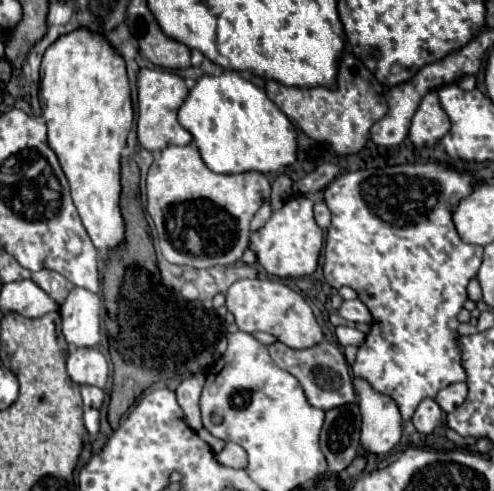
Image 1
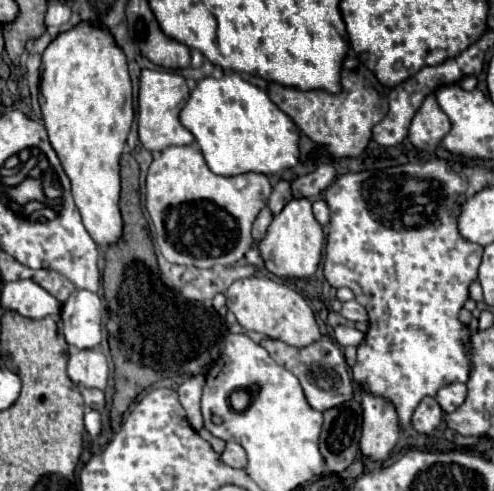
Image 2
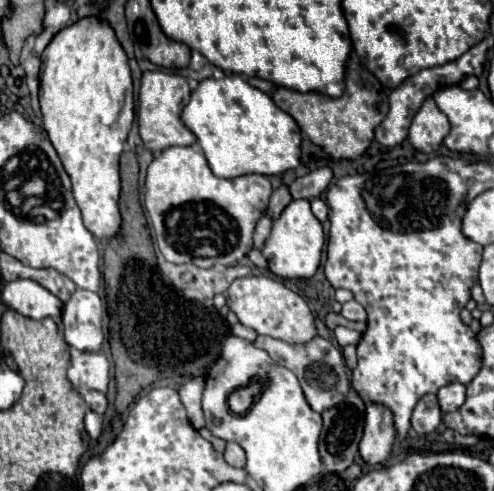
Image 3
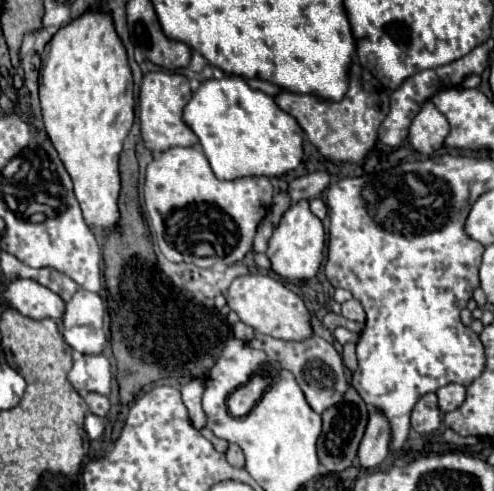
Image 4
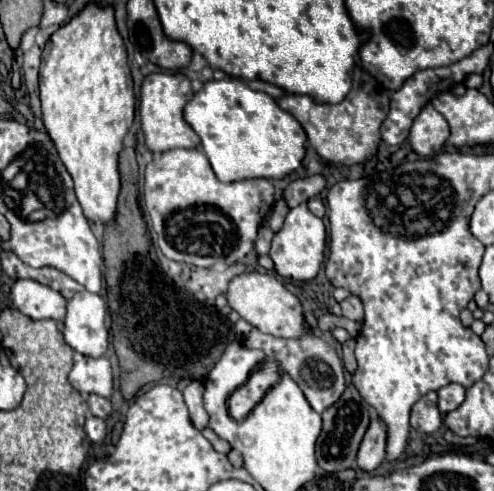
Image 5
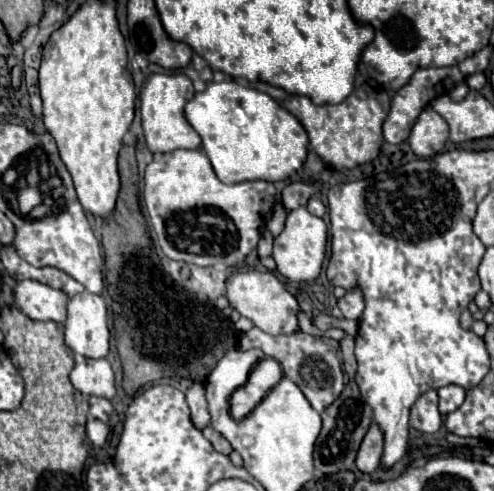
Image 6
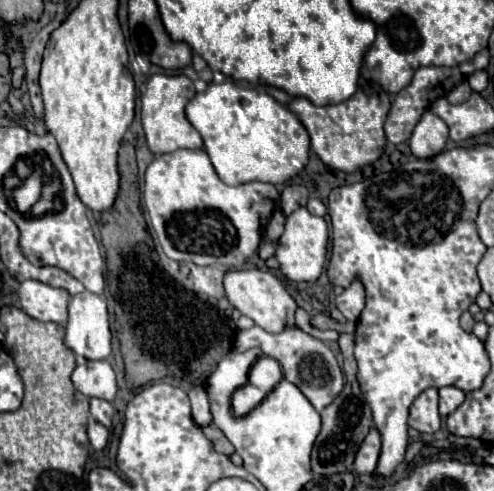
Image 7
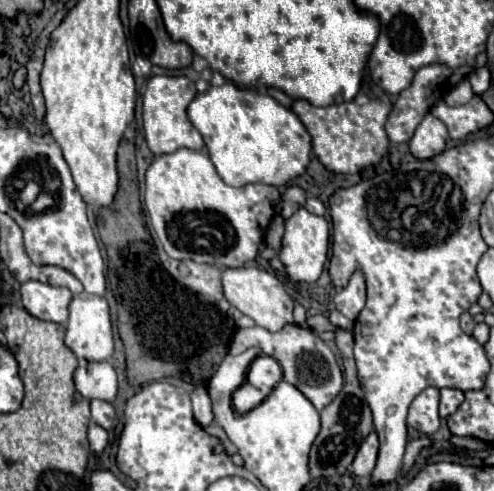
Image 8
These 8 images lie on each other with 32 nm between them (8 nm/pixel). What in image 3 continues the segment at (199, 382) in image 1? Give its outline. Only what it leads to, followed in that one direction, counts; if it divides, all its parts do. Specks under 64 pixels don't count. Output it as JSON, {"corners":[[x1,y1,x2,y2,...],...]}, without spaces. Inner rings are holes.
{"corners":[[202,376,188,380,180,388,180,398,182,398,182,404,186,406,188,420,192,422,192,426,196,430,200,430,204,426,204,414,202,414,202,406,200,406,202,392,204,392,204,378]]}

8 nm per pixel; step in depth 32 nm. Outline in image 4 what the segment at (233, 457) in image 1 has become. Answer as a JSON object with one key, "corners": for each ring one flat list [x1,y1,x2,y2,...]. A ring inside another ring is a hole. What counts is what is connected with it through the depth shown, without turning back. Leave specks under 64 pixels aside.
{"corners":[[230,444,228,452,226,452,226,458,228,458,228,462,230,462,232,466,236,466,236,468,242,468,242,466,244,466,244,454,242,454,242,450,240,450,238,446,232,446,232,444]]}

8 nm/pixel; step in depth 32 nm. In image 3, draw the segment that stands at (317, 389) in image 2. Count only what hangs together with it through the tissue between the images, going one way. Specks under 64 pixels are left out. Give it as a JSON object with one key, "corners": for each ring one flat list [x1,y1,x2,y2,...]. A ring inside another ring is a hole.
{"corners":[[258,336,254,344,258,348,264,348,268,352,268,356,278,366,284,366,284,368,288,368,296,374,308,404,316,412,324,412,324,410,340,404,346,398,346,394,350,390,350,382,348,382,348,376,346,376,346,364,344,364,342,354,338,352,338,348,332,342,316,336,308,344,288,344,284,340,276,340,276,338,270,338,270,336]]}

